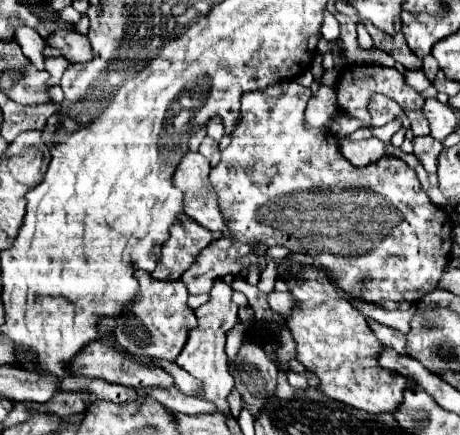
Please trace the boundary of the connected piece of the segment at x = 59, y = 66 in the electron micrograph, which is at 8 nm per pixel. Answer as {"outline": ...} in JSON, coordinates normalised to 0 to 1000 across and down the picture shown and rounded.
{"outline":[[[107,133],[107,138],[102,138],[98,161],[111,170],[111,184],[107,184],[107,193],[111,193],[111,198],[128,193],[133,170],[141,166],[141,156],[146,156],[146,147],[141,147],[133,133]]]}

